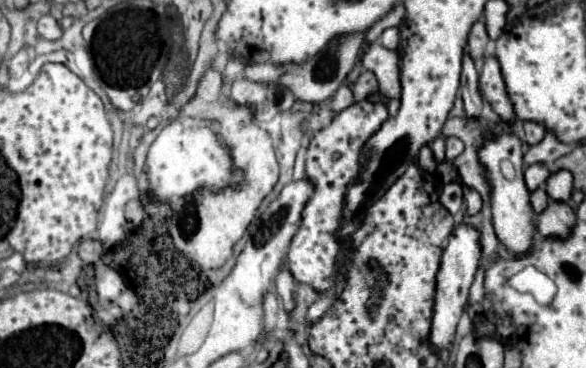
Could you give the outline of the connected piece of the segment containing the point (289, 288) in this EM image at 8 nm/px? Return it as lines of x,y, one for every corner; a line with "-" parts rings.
285,269
279,271
279,277
275,281
275,293
281,297
285,313
291,313
295,309
295,287
297,283
293,281
291,273
287,273

